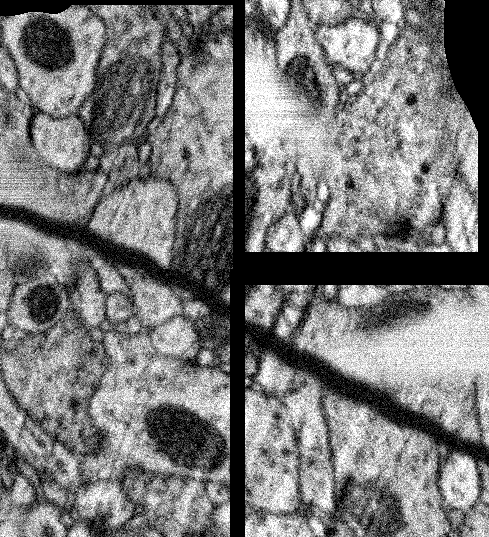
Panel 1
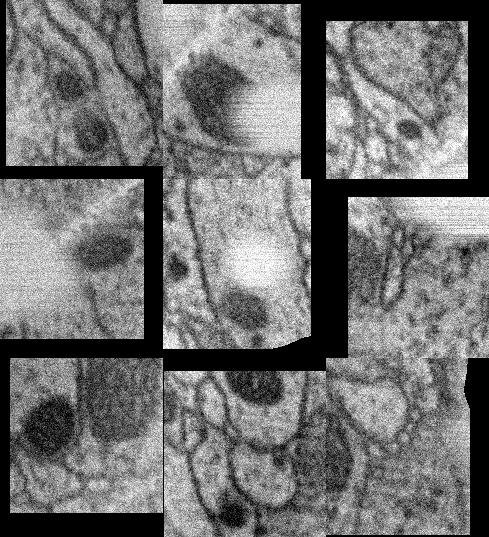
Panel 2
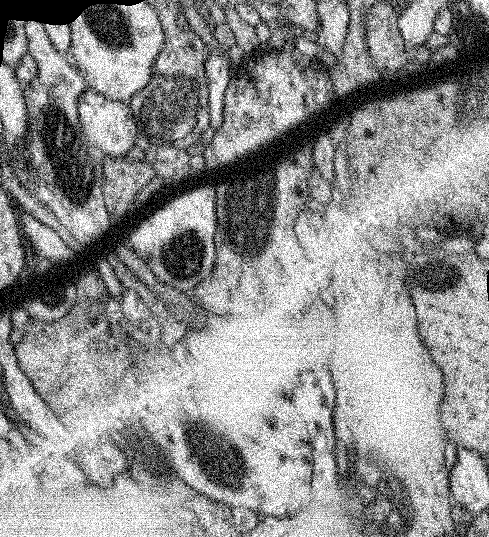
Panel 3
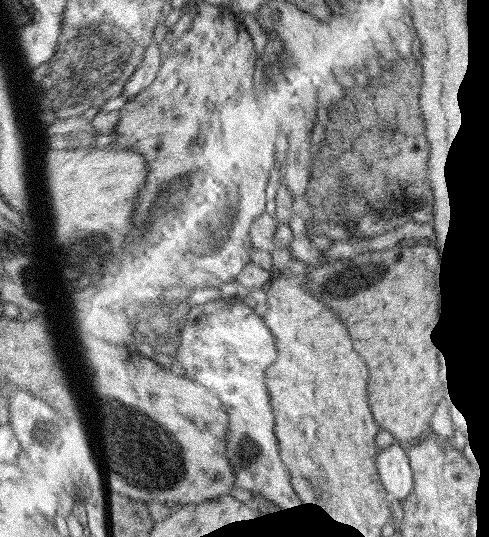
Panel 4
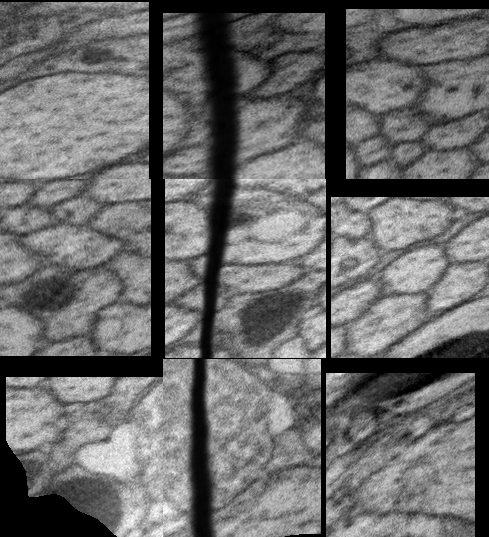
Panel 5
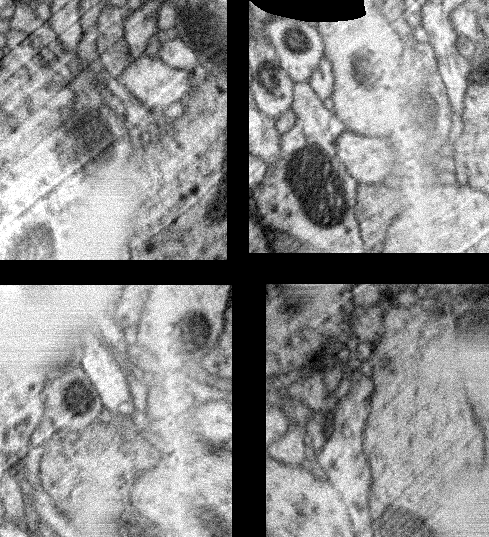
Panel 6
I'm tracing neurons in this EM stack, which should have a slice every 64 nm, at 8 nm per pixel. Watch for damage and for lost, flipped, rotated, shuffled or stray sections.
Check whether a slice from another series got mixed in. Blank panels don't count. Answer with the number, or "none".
5

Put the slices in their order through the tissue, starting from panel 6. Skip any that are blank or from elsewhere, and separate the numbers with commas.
6, 3, 1, 2, 4

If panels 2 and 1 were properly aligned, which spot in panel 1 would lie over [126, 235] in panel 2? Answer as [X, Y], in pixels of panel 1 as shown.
[420, 298]

